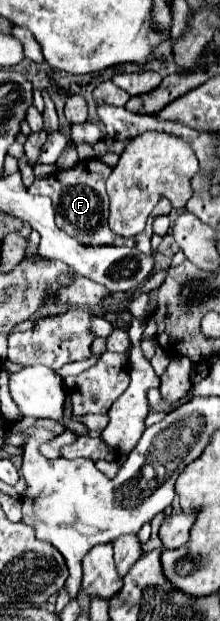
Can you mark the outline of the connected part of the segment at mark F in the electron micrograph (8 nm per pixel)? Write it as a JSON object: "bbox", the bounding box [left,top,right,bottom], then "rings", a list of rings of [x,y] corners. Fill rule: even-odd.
{"bbox":[28,158,172,254],"rings":[[[98,158],[92,160],[84,160],[78,162],[74,168],[68,170],[56,170],[54,174],[50,174],[44,180],[36,180],[28,192],[30,194],[44,194],[50,196],[52,206],[56,210],[56,224],[60,230],[64,230],[66,234],[70,234],[72,238],[76,238],[82,244],[112,244],[112,246],[136,246],[142,254],[152,254],[152,246],[150,246],[150,236],[152,236],[152,220],[158,214],[170,214],[172,206],[168,198],[160,198],[160,204],[156,204],[156,210],[150,214],[148,226],[146,230],[138,236],[138,238],[112,238],[108,224],[108,194],[106,194],[106,178],[110,174],[110,166],[104,164]]]}

